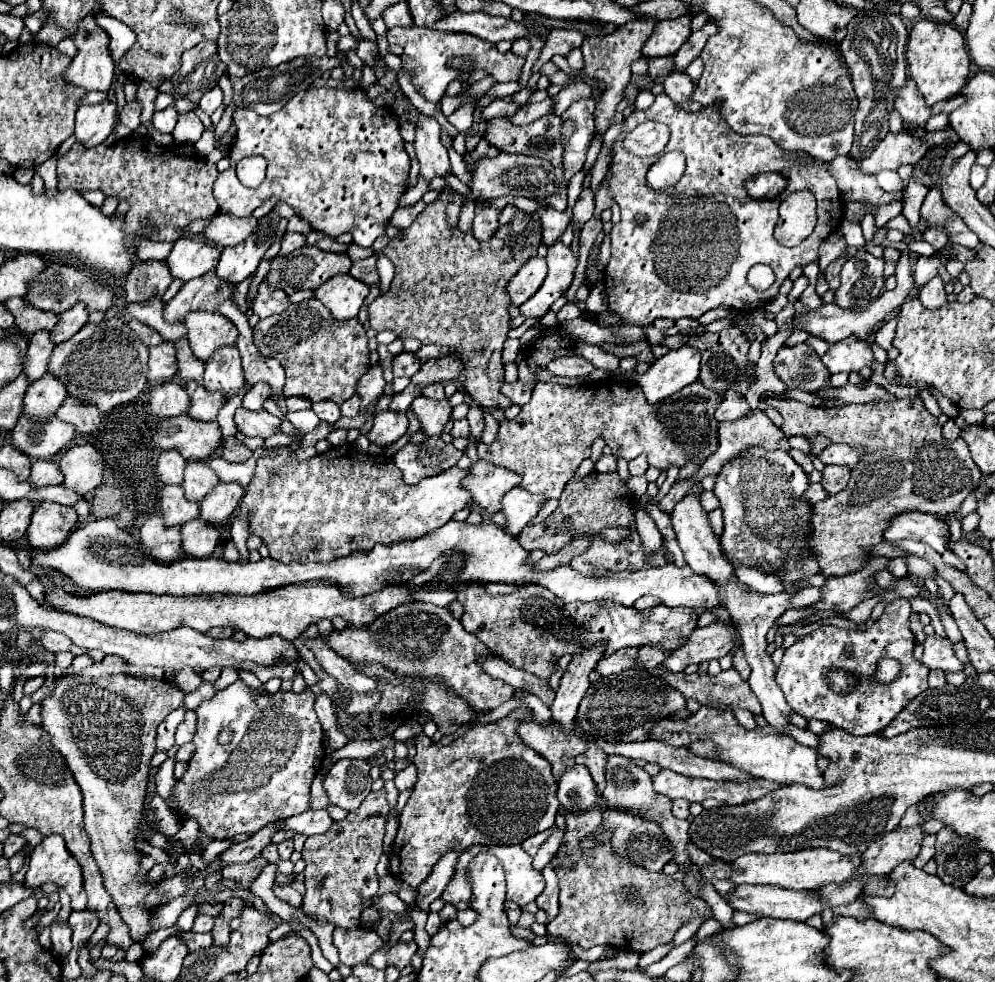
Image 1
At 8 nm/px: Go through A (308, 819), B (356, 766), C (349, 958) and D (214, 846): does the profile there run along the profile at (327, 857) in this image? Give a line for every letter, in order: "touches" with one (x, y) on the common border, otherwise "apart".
A: touches (322, 833)
B: touches (360, 804)
C: touches (348, 928)
D: apart

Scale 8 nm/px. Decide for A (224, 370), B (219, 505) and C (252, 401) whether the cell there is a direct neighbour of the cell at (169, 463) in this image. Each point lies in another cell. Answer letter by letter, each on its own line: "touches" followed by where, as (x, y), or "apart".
A: apart
B: apart
C: apart

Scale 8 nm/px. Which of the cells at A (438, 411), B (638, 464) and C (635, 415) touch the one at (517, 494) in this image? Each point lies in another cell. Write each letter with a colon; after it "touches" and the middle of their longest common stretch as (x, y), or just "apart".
A: apart
B: apart
C: touches (531, 493)

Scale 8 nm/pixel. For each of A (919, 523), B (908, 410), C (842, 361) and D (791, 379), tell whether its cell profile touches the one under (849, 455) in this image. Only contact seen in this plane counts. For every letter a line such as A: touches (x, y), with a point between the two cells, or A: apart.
A: apart
B: touches (845, 444)
C: apart
D: apart

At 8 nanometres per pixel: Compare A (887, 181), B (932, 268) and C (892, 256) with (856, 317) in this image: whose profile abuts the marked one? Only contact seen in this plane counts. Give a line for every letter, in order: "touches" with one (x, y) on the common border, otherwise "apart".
A: apart
B: touches (913, 276)
C: touches (897, 263)

